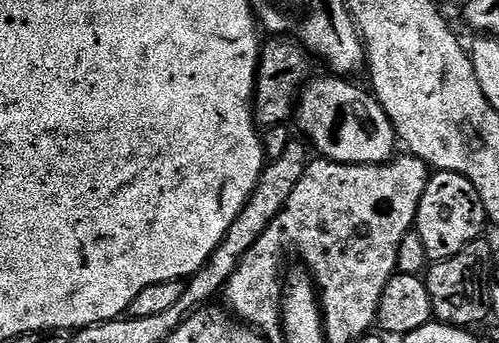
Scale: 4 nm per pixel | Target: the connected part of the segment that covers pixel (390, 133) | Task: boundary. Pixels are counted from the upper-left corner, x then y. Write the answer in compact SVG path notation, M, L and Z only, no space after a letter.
M329 77L333 79L310 78L305 84L298 100L295 112L295 123L301 126L304 138L317 146L316 154L331 163L387 163L394 158L399 147L399 140L387 113L379 105L376 95L356 87L353 81L345 77Z

